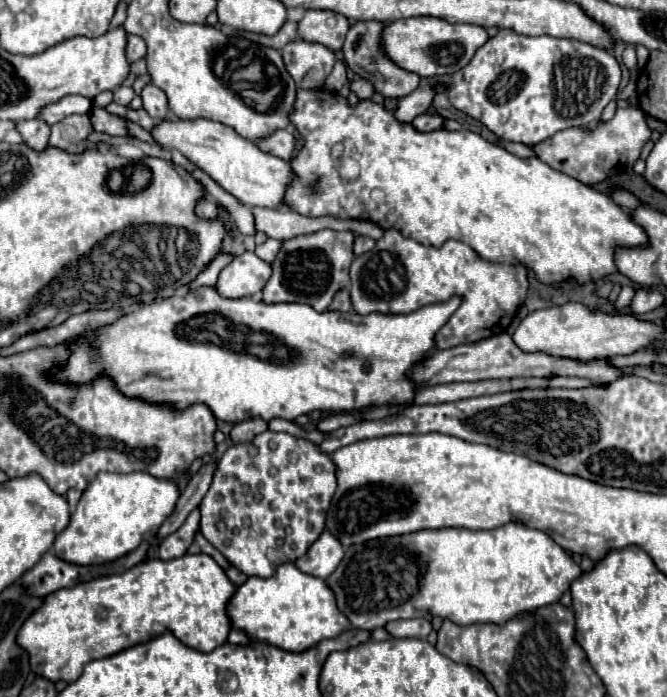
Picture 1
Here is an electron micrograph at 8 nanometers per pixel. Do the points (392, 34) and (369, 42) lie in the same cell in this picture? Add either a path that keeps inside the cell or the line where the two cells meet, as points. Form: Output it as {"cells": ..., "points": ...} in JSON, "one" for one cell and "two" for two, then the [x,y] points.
{"cells":"two","points":[[384,24],[380,46],[383,53],[385,53],[385,57],[393,61],[401,69],[416,73],[420,78]]}

